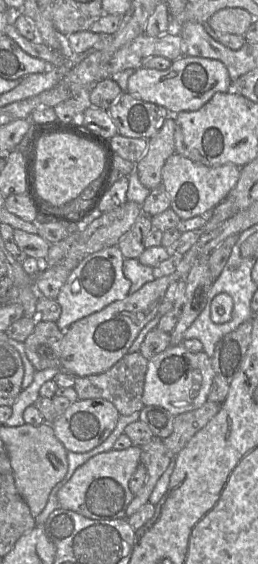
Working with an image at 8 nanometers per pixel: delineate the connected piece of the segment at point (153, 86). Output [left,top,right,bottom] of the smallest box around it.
[127,56,232,114]

